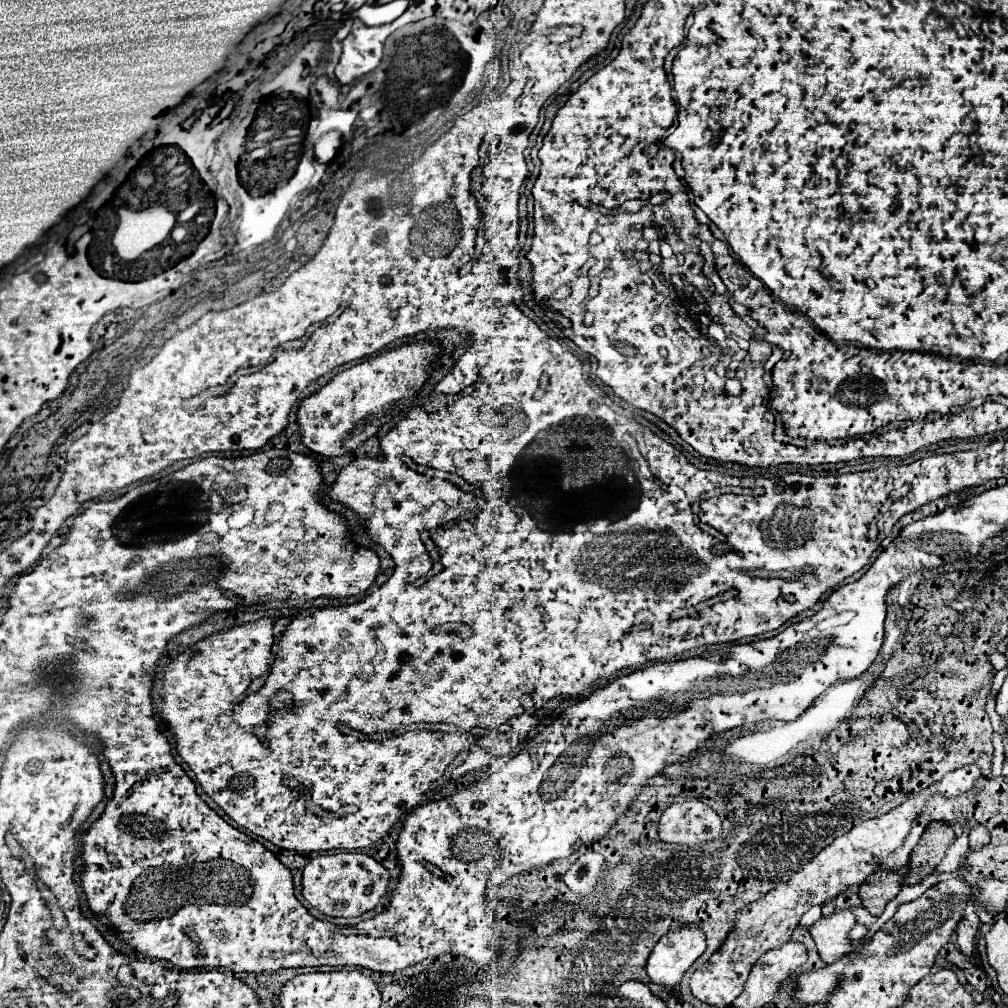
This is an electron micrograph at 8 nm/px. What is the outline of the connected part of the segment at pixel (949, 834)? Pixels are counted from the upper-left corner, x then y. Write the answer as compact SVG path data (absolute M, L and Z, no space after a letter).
M931 821L911 851L909 869L919 875L929 875L945 857L947 847L955 841L955 833L947 823Z

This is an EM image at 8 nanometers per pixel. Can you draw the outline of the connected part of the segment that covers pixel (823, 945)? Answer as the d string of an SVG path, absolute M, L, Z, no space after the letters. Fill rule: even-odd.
M837 909L809 927L809 933L817 945L817 953L825 963L833 963L849 951L851 941L847 933L853 925L855 915L851 913L851 909Z

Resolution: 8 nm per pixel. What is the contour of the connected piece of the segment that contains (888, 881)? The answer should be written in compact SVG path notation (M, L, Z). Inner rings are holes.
M879 869L873 875L869 875L869 879L859 887L859 899L861 905L871 915L881 915L885 905L897 897L899 889L901 889L901 875Z

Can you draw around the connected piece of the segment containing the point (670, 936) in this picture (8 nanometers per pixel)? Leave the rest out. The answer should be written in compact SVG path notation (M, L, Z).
M689 923L671 929L655 943L647 959L647 975L653 983L673 989L703 951L705 935L699 927Z

